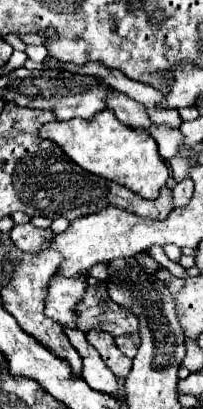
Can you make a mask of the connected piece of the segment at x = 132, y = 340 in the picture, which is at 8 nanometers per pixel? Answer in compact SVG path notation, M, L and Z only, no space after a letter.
M133 333L133 335L121 335L121 337L115 337L115 345L127 355L127 357L135 357L135 351L137 351L137 347L139 347L139 337L137 337L137 333Z

